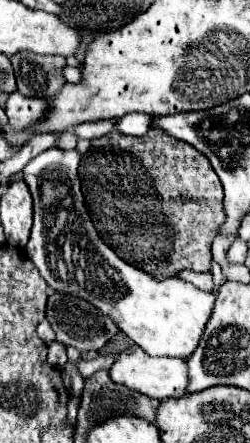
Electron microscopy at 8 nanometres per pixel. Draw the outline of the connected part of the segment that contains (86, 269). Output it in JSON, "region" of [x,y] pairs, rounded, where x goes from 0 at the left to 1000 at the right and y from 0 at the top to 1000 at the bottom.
{"region":[[[228,332],[188,336],[180,345],[148,350],[124,368],[92,377],[92,404],[132,440],[132,517],[116,549],[100,558],[100,576],[132,598],[156,607],[164,625],[188,634],[188,643],[236,661],[292,666],[316,675],[340,675],[348,684],[380,688],[412,711],[444,716],[460,734],[524,765],[540,770],[580,797],[628,801],[628,806],[756,806],[780,792],[780,779],[796,774],[796,761],[820,743],[820,729],[844,716],[860,670],[852,661],[820,661],[764,639],[732,634],[724,625],[668,625],[652,634],[604,630],[596,616],[572,607],[524,603],[500,594],[484,580],[460,576],[460,567],[404,544],[396,526],[372,512],[372,499],[340,472],[332,454],[332,431],[324,431],[324,409],[316,409],[316,377],[324,350],[308,336],[252,341]]]}

